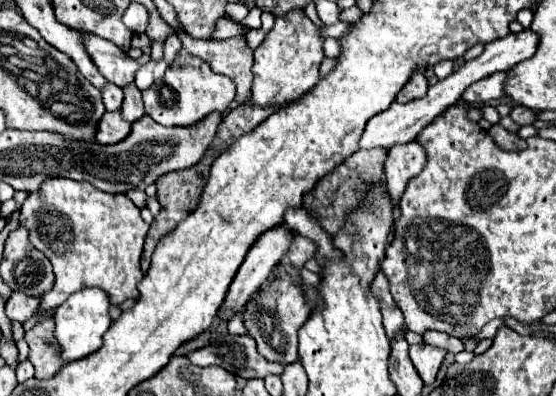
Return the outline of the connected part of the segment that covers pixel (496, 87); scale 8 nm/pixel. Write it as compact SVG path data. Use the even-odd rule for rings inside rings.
M506 71L504 73L494 73L488 75L486 79L480 79L478 83L472 83L464 93L462 99L468 103L486 103L492 99L500 99L504 97L504 85L506 85Z

